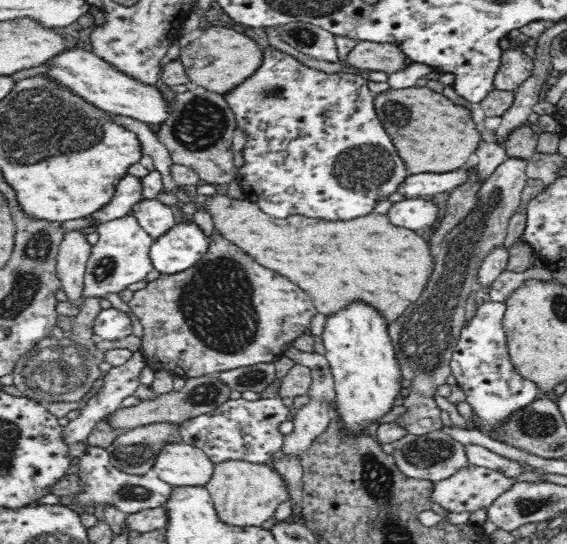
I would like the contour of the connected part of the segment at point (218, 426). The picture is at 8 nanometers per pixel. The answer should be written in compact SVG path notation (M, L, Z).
M245 398L231 399L214 411L182 421L178 424L178 432L182 443L202 449L214 467L234 460L265 464L282 446L284 435L278 429L278 425L285 421L289 409L283 405L281 398L257 401L248 401Z

